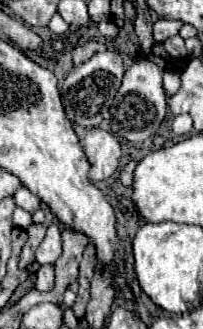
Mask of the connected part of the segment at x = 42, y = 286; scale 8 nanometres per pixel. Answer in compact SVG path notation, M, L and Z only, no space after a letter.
M43 265L37 271L37 281L35 281L35 289L37 291L51 291L55 287L55 277L53 277L53 265Z

